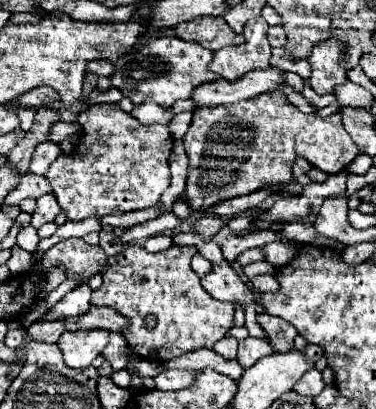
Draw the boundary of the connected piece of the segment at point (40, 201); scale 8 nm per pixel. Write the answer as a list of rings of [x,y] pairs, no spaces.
[[[49,192],[49,194],[41,196],[41,198],[37,198],[37,210],[33,214],[31,226],[39,228],[39,226],[43,226],[47,222],[55,222],[55,218],[57,218],[59,212],[61,212],[61,208],[57,204],[57,198],[53,196],[53,192]]]

